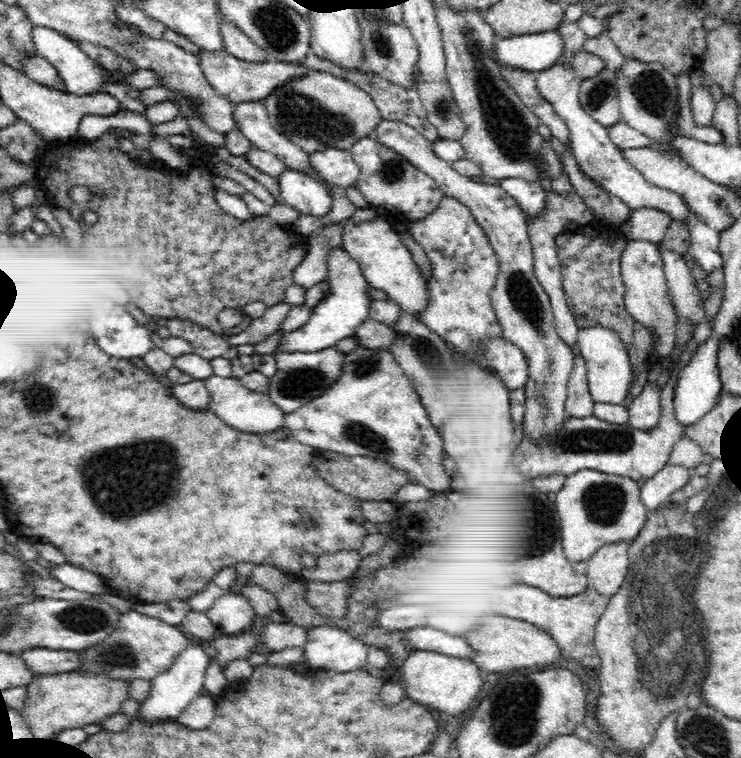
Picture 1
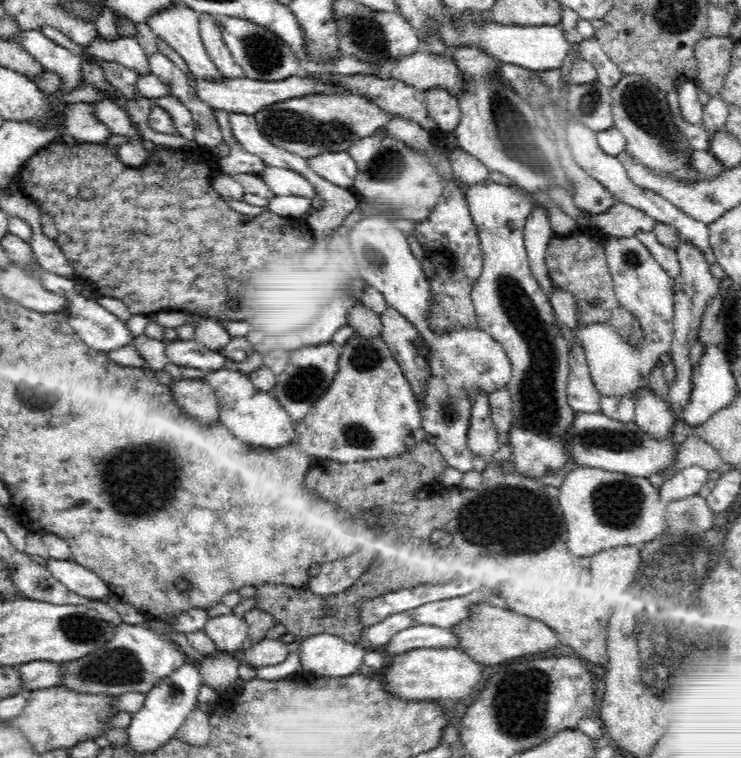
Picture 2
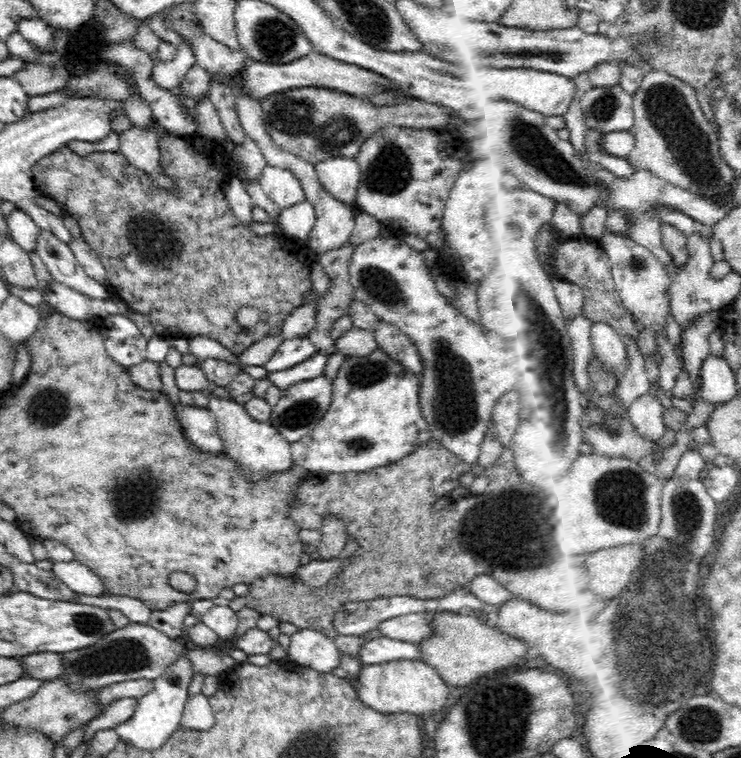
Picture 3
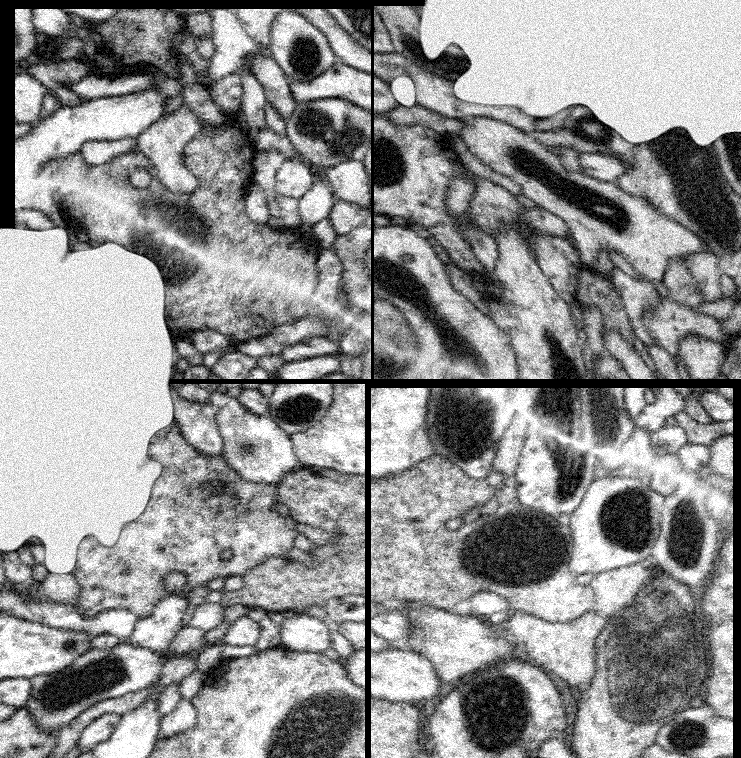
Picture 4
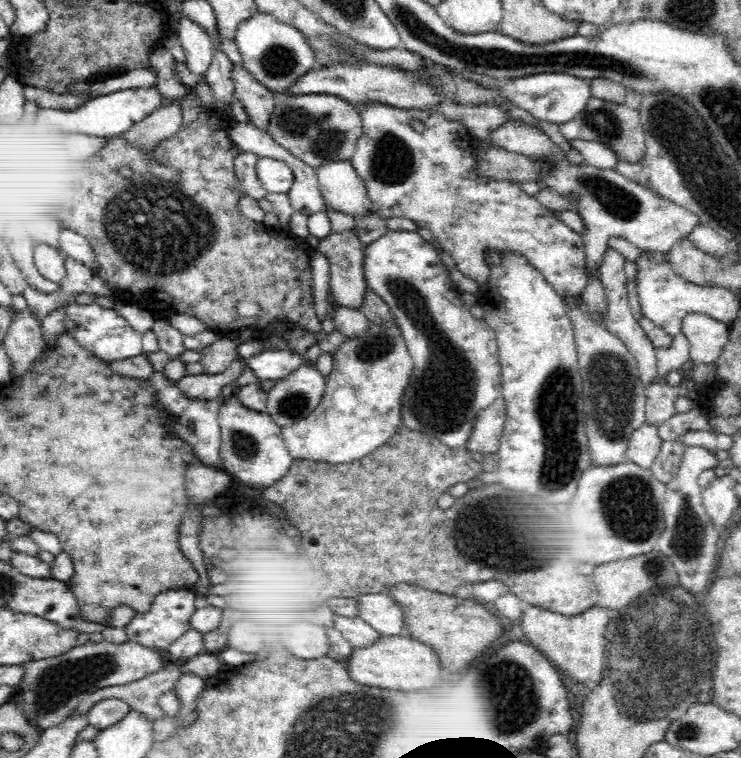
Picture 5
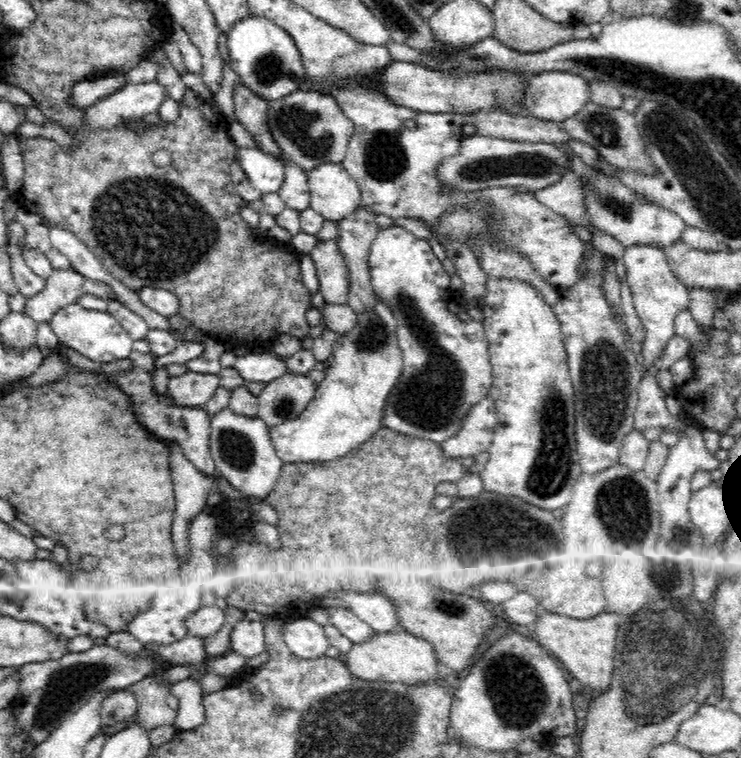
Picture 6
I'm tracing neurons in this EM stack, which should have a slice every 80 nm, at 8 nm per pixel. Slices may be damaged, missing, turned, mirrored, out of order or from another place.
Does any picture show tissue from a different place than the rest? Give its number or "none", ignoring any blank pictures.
none

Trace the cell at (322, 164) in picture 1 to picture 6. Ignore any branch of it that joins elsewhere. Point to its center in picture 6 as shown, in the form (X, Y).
(335, 195)

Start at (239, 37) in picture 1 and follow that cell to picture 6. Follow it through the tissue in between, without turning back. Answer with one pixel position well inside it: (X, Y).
(229, 7)

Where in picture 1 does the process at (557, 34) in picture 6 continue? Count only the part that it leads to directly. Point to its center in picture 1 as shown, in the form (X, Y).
(518, 13)

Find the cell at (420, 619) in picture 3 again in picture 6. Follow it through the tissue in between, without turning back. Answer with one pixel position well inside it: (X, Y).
(375, 610)

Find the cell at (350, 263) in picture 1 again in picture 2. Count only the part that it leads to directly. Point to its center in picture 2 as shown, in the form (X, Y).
(334, 314)

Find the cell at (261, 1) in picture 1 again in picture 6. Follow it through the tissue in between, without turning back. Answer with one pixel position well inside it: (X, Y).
(266, 57)

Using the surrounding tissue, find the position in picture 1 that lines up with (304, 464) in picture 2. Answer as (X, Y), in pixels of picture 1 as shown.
(300, 452)

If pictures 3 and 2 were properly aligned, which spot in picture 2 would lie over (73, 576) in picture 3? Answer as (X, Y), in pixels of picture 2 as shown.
(67, 573)

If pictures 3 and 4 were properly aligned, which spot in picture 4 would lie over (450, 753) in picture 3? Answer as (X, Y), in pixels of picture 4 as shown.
(448, 749)

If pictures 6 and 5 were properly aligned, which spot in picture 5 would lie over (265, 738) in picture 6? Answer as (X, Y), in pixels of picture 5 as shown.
(258, 738)

